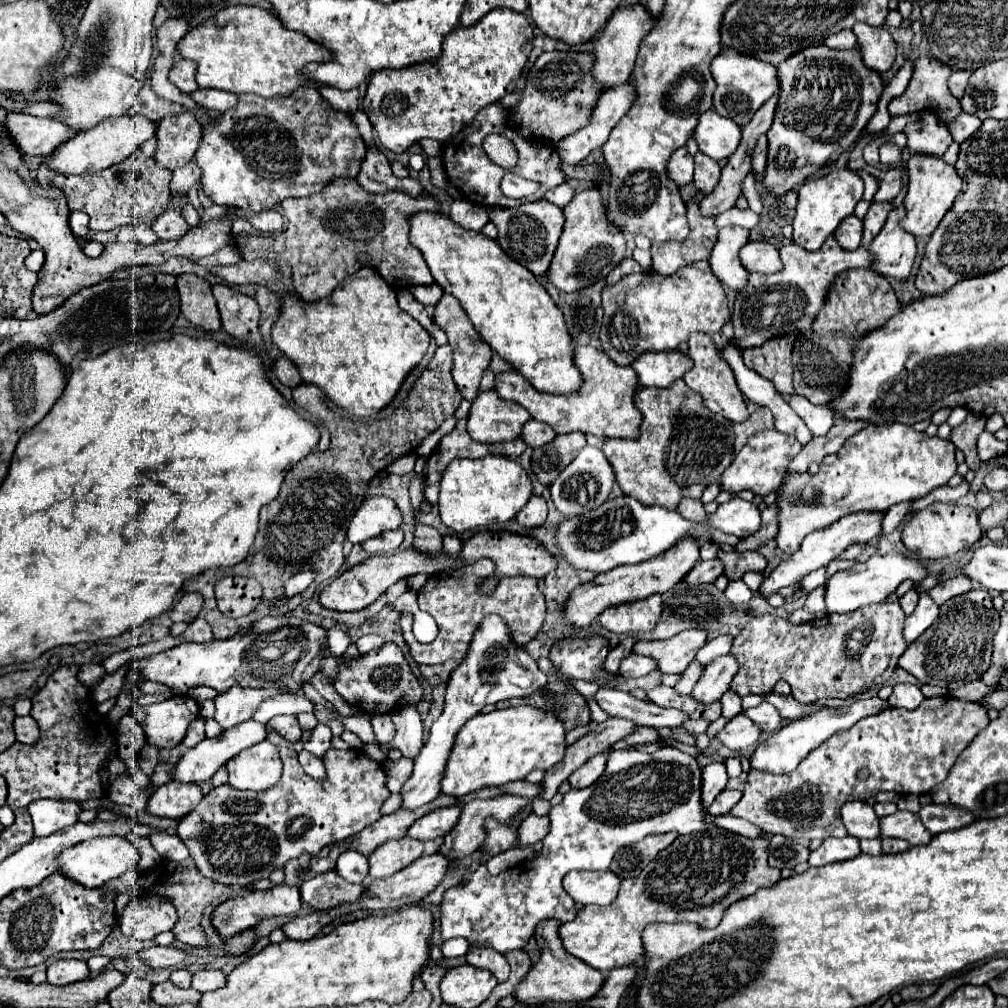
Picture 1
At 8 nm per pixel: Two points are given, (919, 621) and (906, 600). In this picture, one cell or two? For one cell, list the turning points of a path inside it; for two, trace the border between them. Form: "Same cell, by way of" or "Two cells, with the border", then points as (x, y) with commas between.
Two cells, with the border (906, 616), (911, 615), (911, 613), (913, 613), (913, 611), (915, 610), (915, 607), (917, 606), (919, 594), (916, 589)

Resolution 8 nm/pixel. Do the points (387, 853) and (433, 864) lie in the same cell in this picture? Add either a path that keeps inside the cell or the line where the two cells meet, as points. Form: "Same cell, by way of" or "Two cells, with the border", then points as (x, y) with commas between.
Two cells, with the border (373, 881), (386, 880), (386, 878), (394, 875), (397, 871), (402, 871), (411, 863), (414, 863), (419, 857), (437, 853)

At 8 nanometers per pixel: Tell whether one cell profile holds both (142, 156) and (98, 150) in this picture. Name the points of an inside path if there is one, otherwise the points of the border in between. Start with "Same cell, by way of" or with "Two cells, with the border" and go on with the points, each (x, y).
Two cells, with the border (67, 175), (82, 175), (112, 167), (130, 157), (133, 151), (145, 143), (145, 141), (156, 136)

